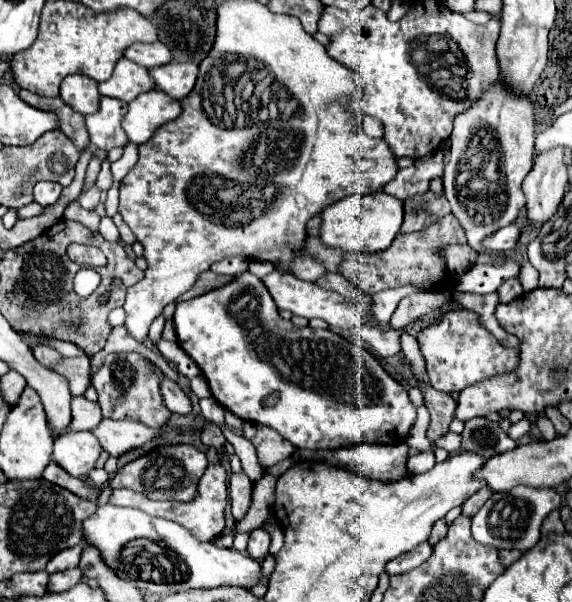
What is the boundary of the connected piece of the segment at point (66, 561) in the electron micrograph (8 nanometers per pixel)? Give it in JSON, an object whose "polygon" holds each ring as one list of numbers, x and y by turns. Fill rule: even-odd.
{"polygon":[[82,544,58,552,58,554,48,562,46,572,48,572,48,574,54,574,54,572,68,570,68,568,76,568,78,562,80,562,80,554,82,554]]}

